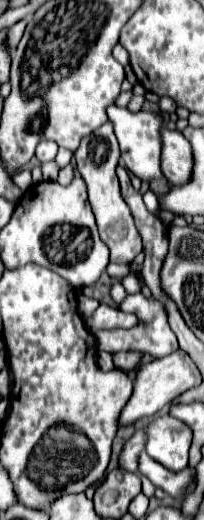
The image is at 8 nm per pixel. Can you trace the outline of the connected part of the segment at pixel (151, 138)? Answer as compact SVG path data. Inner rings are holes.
M113 104L113 108L109 108L109 120L115 126L115 136L121 146L121 158L123 158L127 170L131 170L143 182L149 182L151 192L155 192L157 198L165 196L171 190L171 182L161 172L161 148L163 148L161 128L165 124L161 112L151 112L151 110L131 112L129 108L121 108L121 106Z

